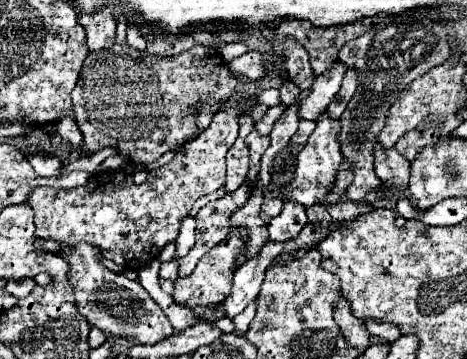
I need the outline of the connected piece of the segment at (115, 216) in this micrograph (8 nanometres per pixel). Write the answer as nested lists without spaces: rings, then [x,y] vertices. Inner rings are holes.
[[[233,108],[217,112],[211,126],[201,136],[187,142],[167,166],[149,172],[145,184],[135,184],[123,170],[107,170],[93,174],[81,188],[35,188],[31,194],[35,236],[67,246],[87,242],[125,270],[139,272],[159,256],[167,242],[177,238],[179,224],[193,202],[225,184],[225,154],[237,138],[239,116],[241,114]]]

